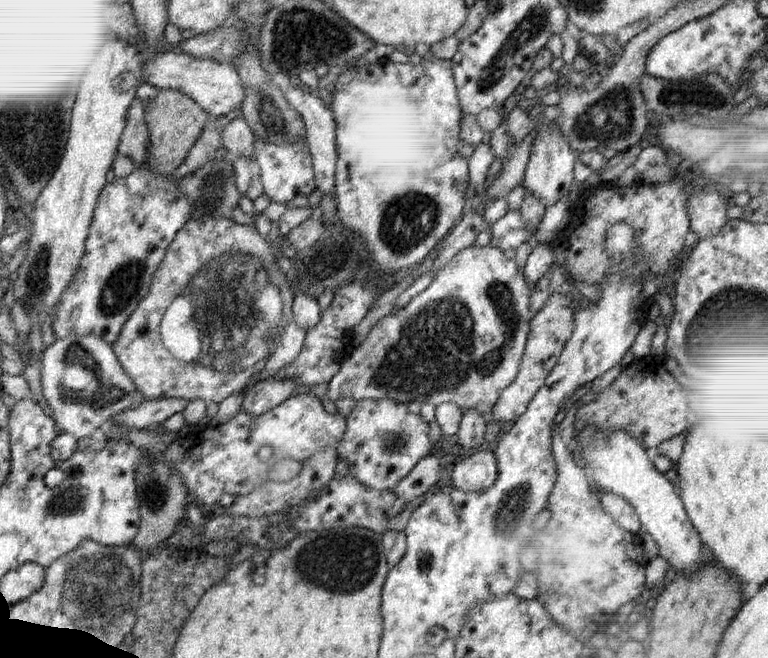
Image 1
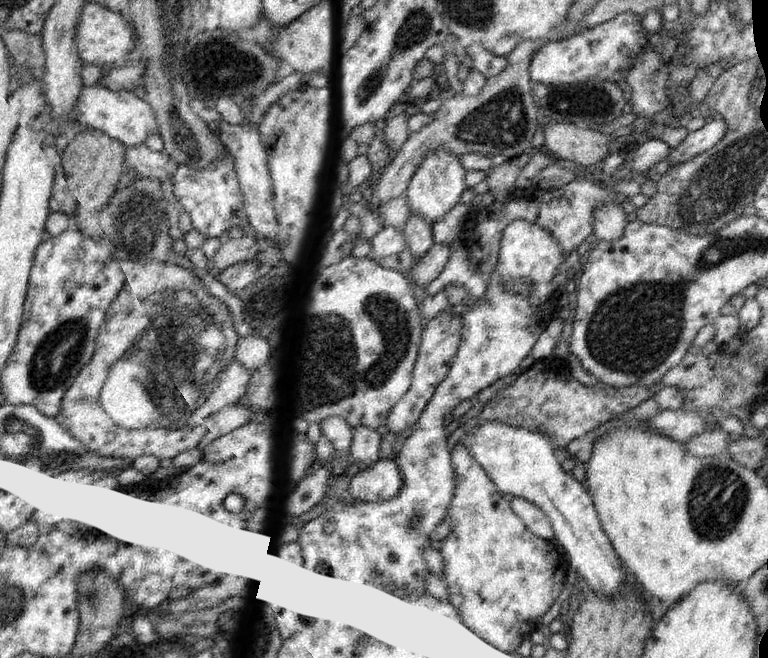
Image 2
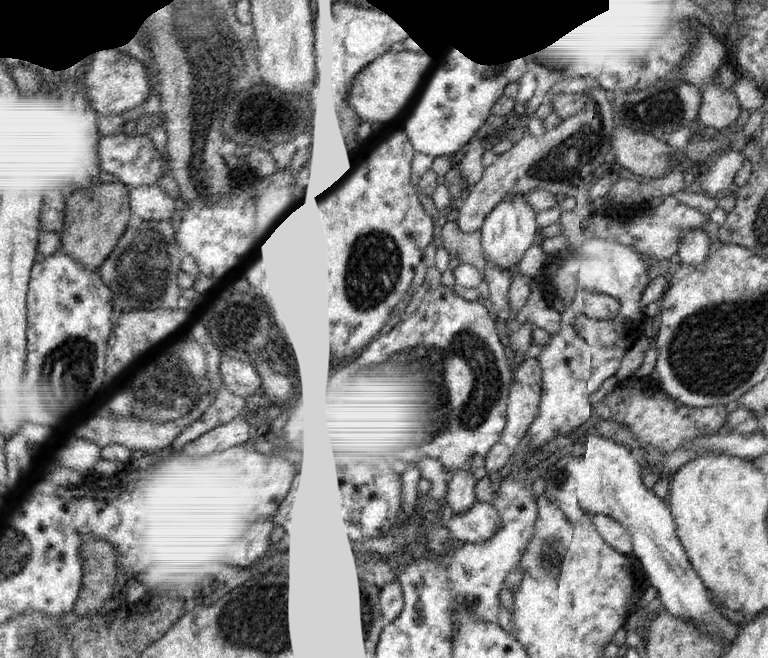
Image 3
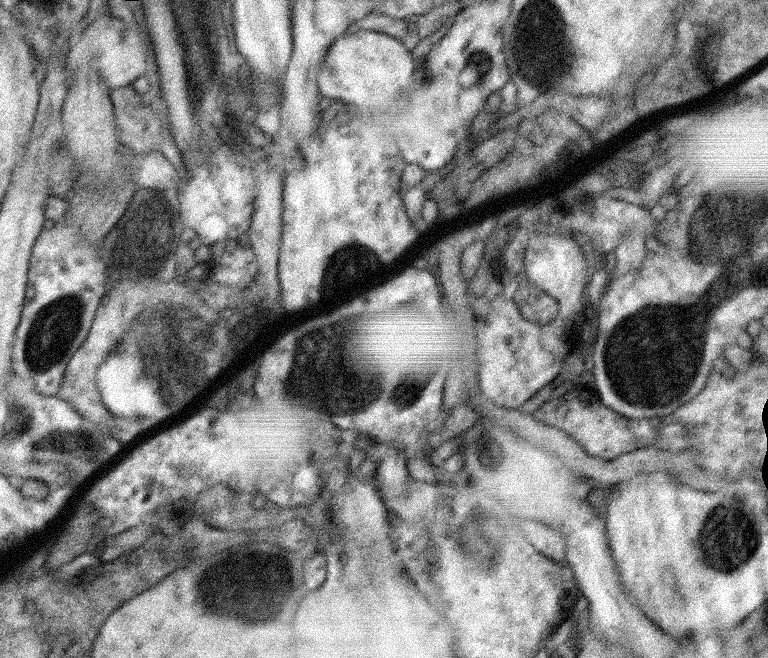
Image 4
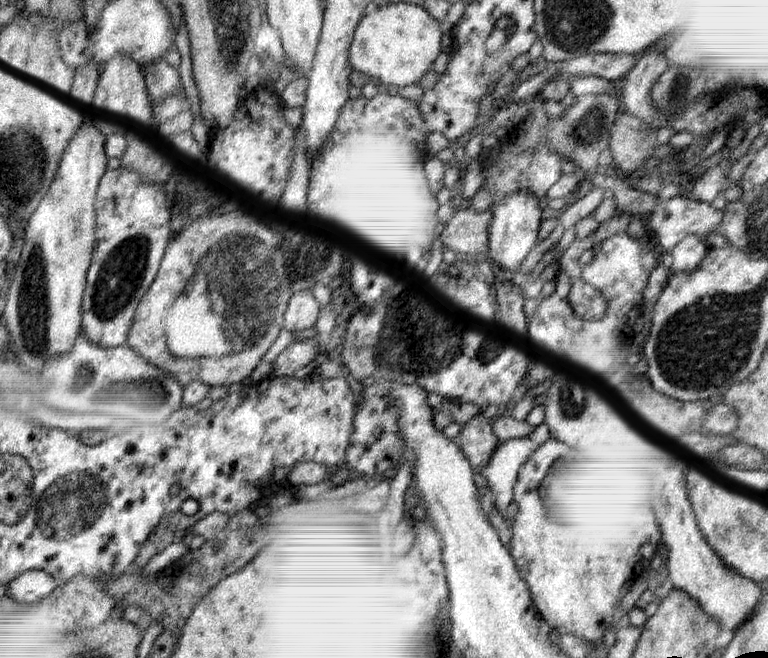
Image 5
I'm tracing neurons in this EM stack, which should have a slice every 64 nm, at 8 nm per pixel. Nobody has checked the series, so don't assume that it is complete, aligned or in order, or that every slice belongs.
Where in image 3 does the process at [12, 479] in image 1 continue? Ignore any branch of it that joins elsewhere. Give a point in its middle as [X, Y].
[11, 554]

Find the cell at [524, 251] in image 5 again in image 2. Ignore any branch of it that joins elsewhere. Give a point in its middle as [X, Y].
[436, 189]

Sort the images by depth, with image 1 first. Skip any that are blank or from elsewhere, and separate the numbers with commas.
1, 2, 3, 4, 5

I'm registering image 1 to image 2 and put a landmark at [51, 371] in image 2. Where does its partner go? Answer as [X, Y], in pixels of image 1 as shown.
[113, 301]

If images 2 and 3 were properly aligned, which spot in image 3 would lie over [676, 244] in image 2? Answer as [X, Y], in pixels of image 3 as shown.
[758, 263]

